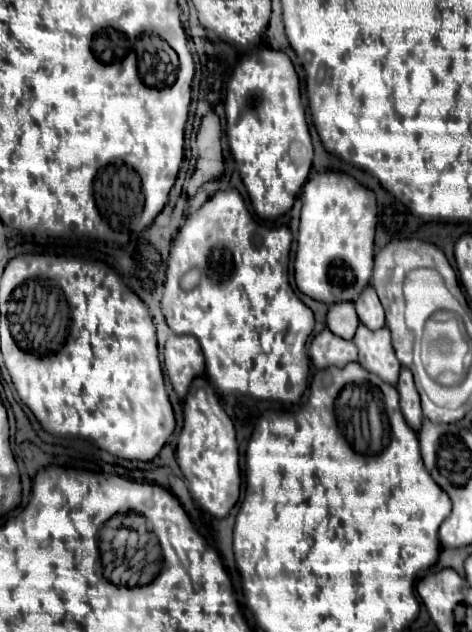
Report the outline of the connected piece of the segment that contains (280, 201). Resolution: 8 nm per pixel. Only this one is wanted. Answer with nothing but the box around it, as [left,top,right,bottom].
[226,50,312,220]

